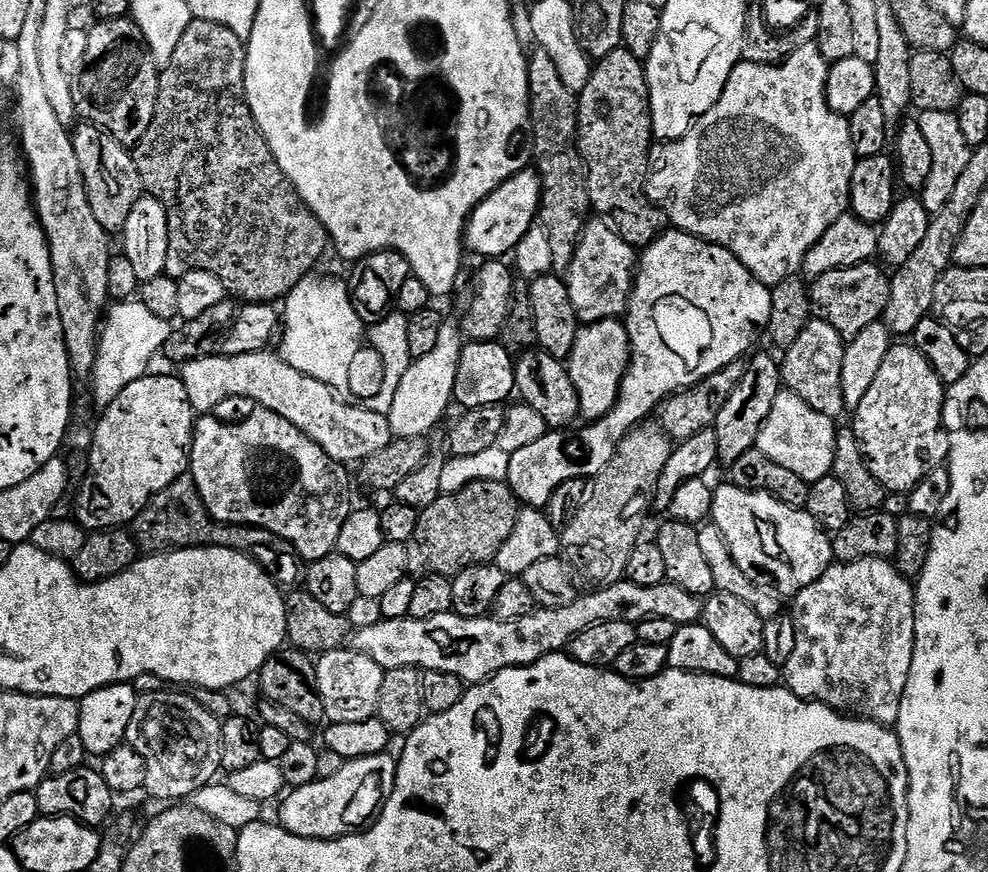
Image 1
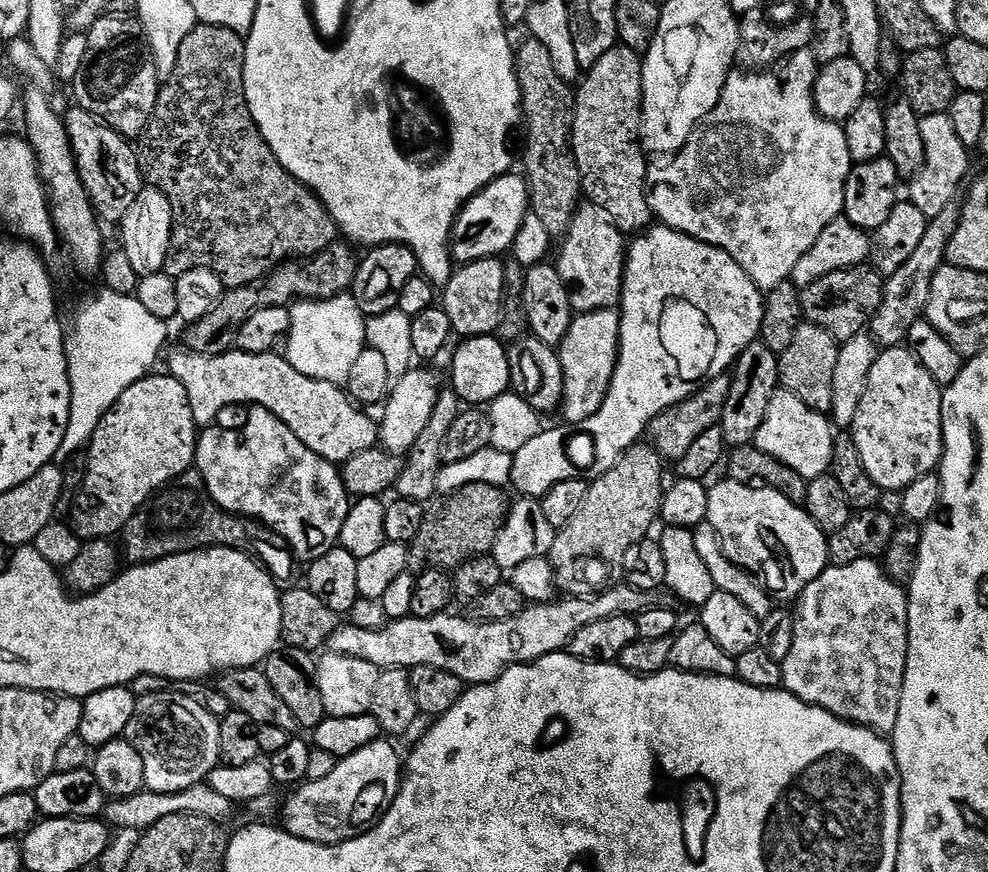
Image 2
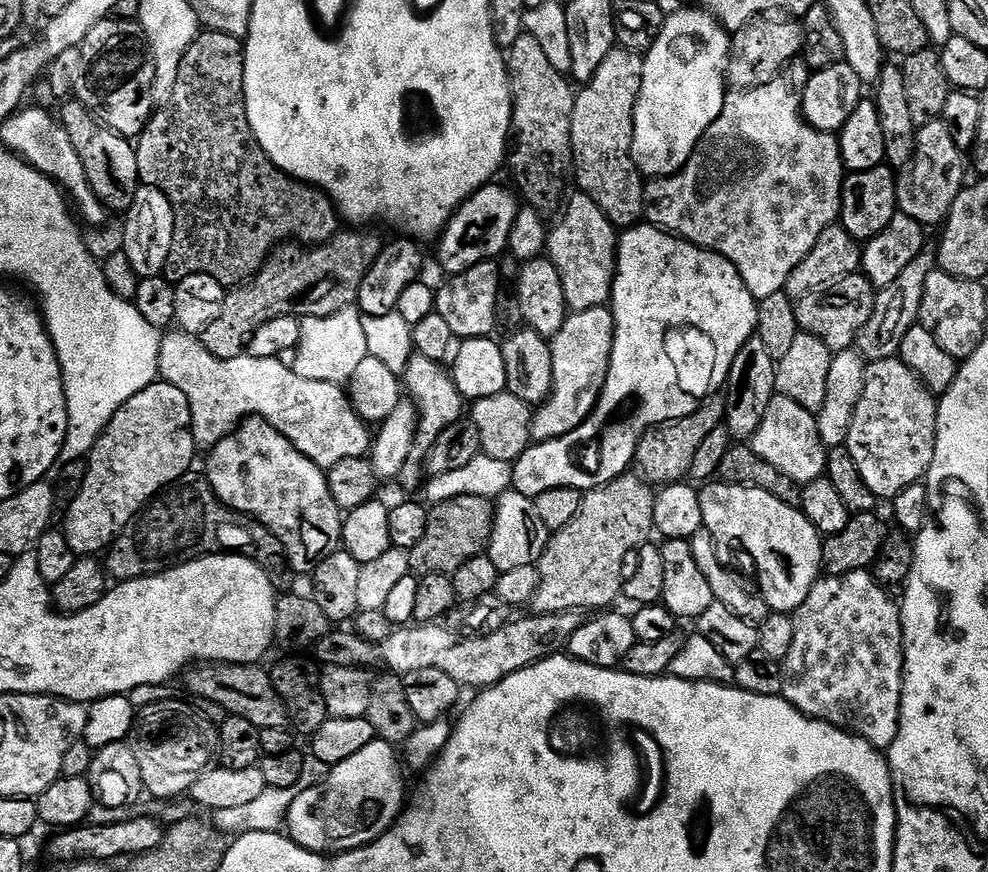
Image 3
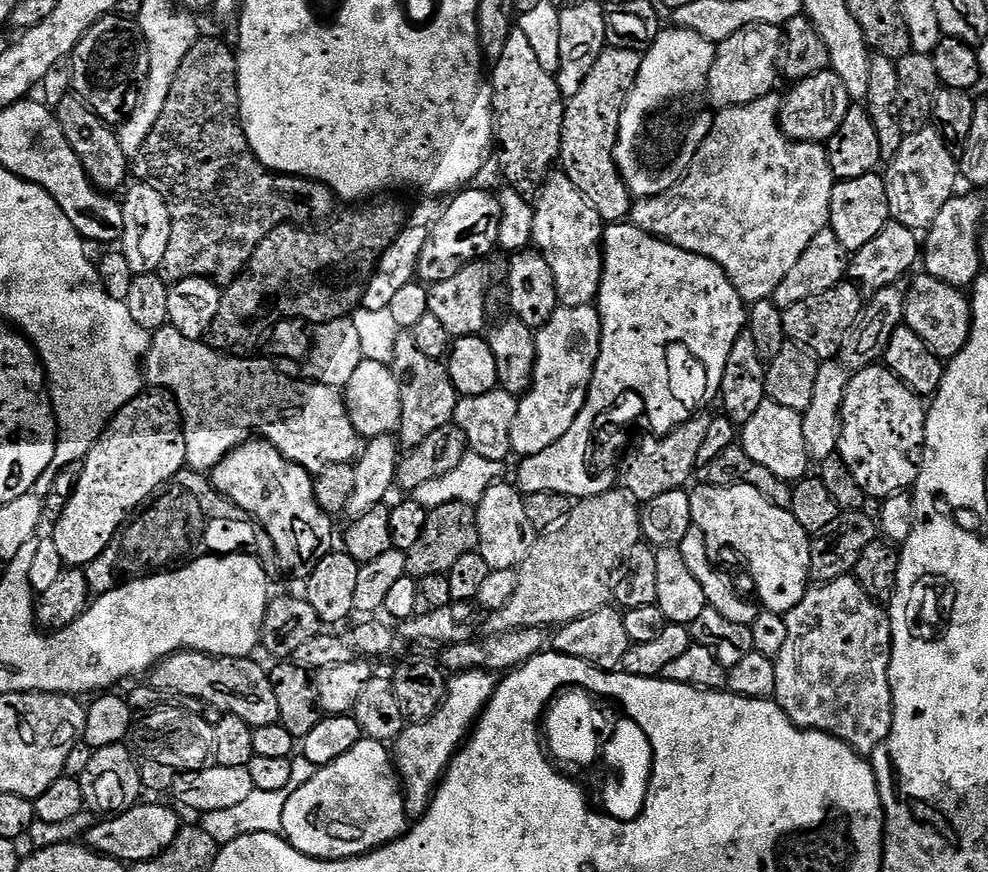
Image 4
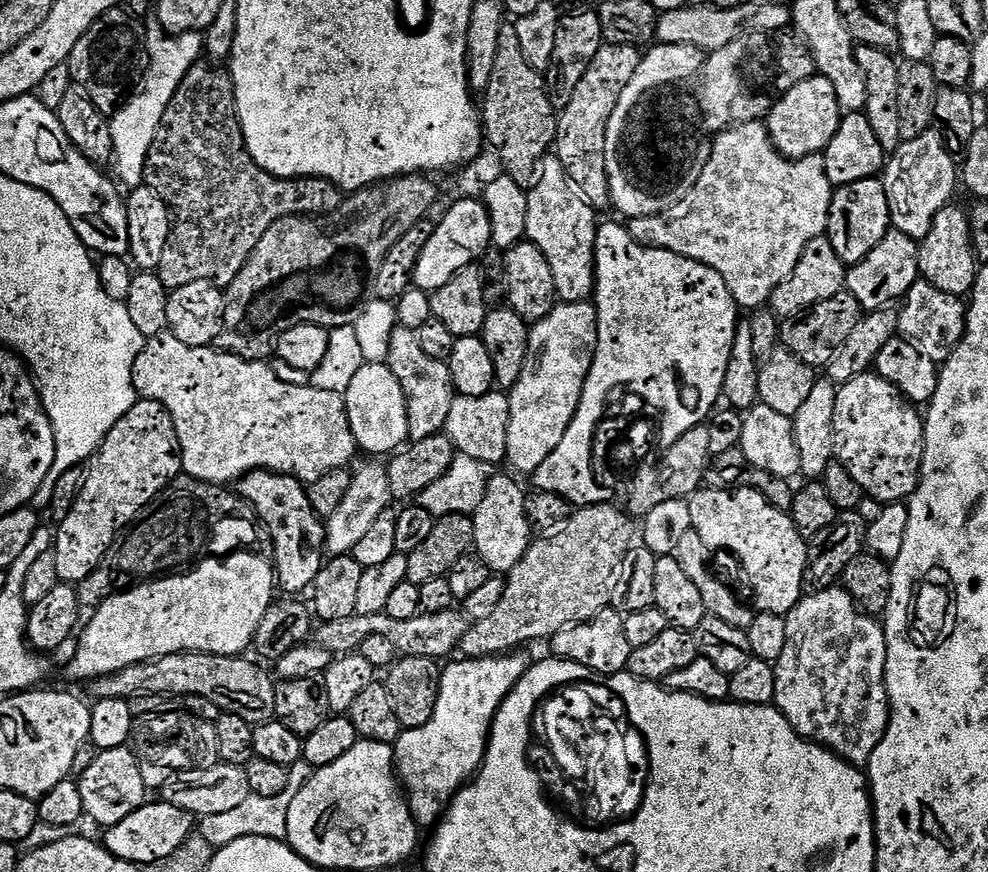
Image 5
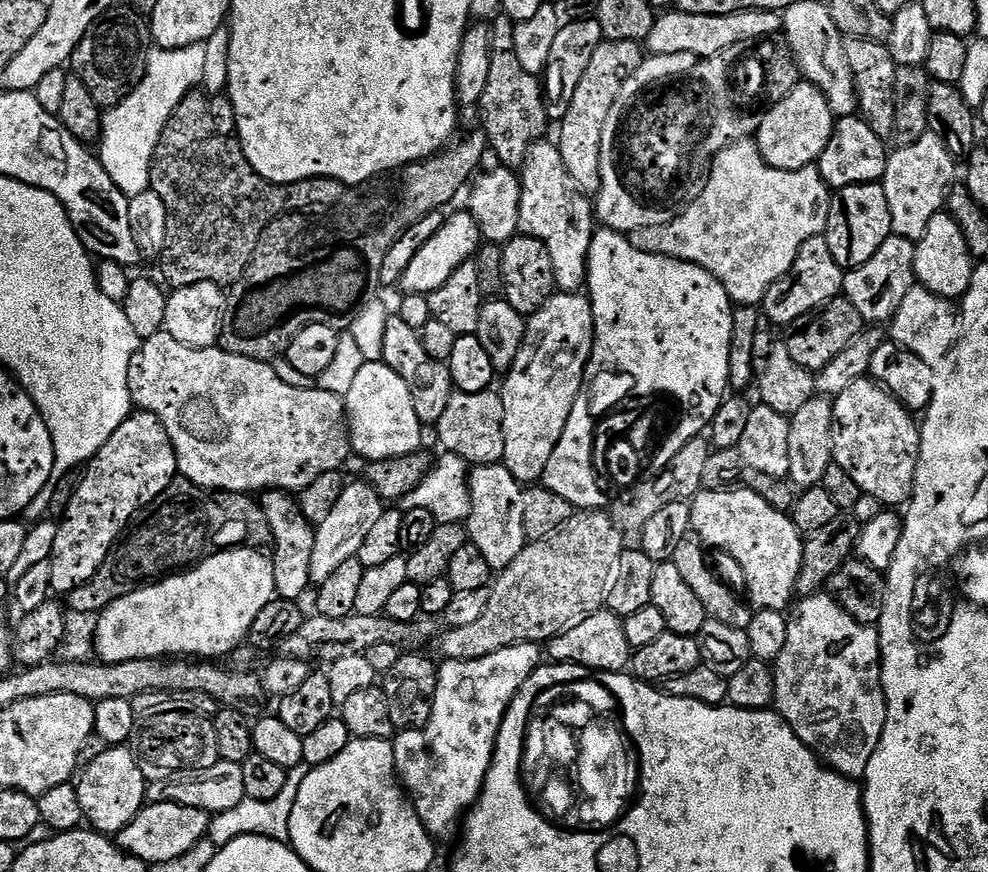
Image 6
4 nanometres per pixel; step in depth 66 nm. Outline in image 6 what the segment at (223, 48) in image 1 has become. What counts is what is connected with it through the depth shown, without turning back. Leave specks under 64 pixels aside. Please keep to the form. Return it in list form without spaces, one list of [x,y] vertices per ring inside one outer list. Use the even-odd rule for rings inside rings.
[[[203,90],[189,92],[187,98],[174,110],[168,125],[162,130],[162,138],[154,150],[154,158],[152,159],[152,183],[150,188],[151,191],[158,194],[158,198],[162,198],[162,202],[166,206],[166,214],[168,215],[166,218],[166,246],[158,257],[158,264],[160,264],[161,274],[164,275],[165,281],[163,280],[163,283],[172,290],[194,286],[198,282],[214,282],[221,286],[236,284],[244,276],[246,266],[250,266],[250,262],[254,258],[254,250],[258,246],[266,226],[270,226],[270,222],[274,222],[280,216],[304,214],[309,210],[316,210],[316,207],[330,207],[328,209],[331,209],[333,206],[339,205],[346,196],[345,185],[338,180],[330,180],[323,176],[315,176],[312,180],[299,180],[293,184],[275,184],[266,178],[262,178],[262,174],[258,174],[254,170],[254,166],[250,166],[250,162],[240,145],[240,135],[236,133],[236,111],[232,109],[231,100],[223,95],[208,95]]]

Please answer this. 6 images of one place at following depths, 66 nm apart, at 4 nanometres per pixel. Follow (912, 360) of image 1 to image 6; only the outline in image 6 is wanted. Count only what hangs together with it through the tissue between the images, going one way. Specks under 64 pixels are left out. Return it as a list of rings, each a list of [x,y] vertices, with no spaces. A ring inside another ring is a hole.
[[[871,378],[858,379],[847,386],[840,396],[835,397],[832,405],[832,459],[854,482],[858,482],[861,493],[865,497],[873,496],[881,500],[884,506],[907,505],[912,488],[916,485],[916,471],[920,457],[921,425],[917,417],[909,412],[900,401],[881,388]]]

